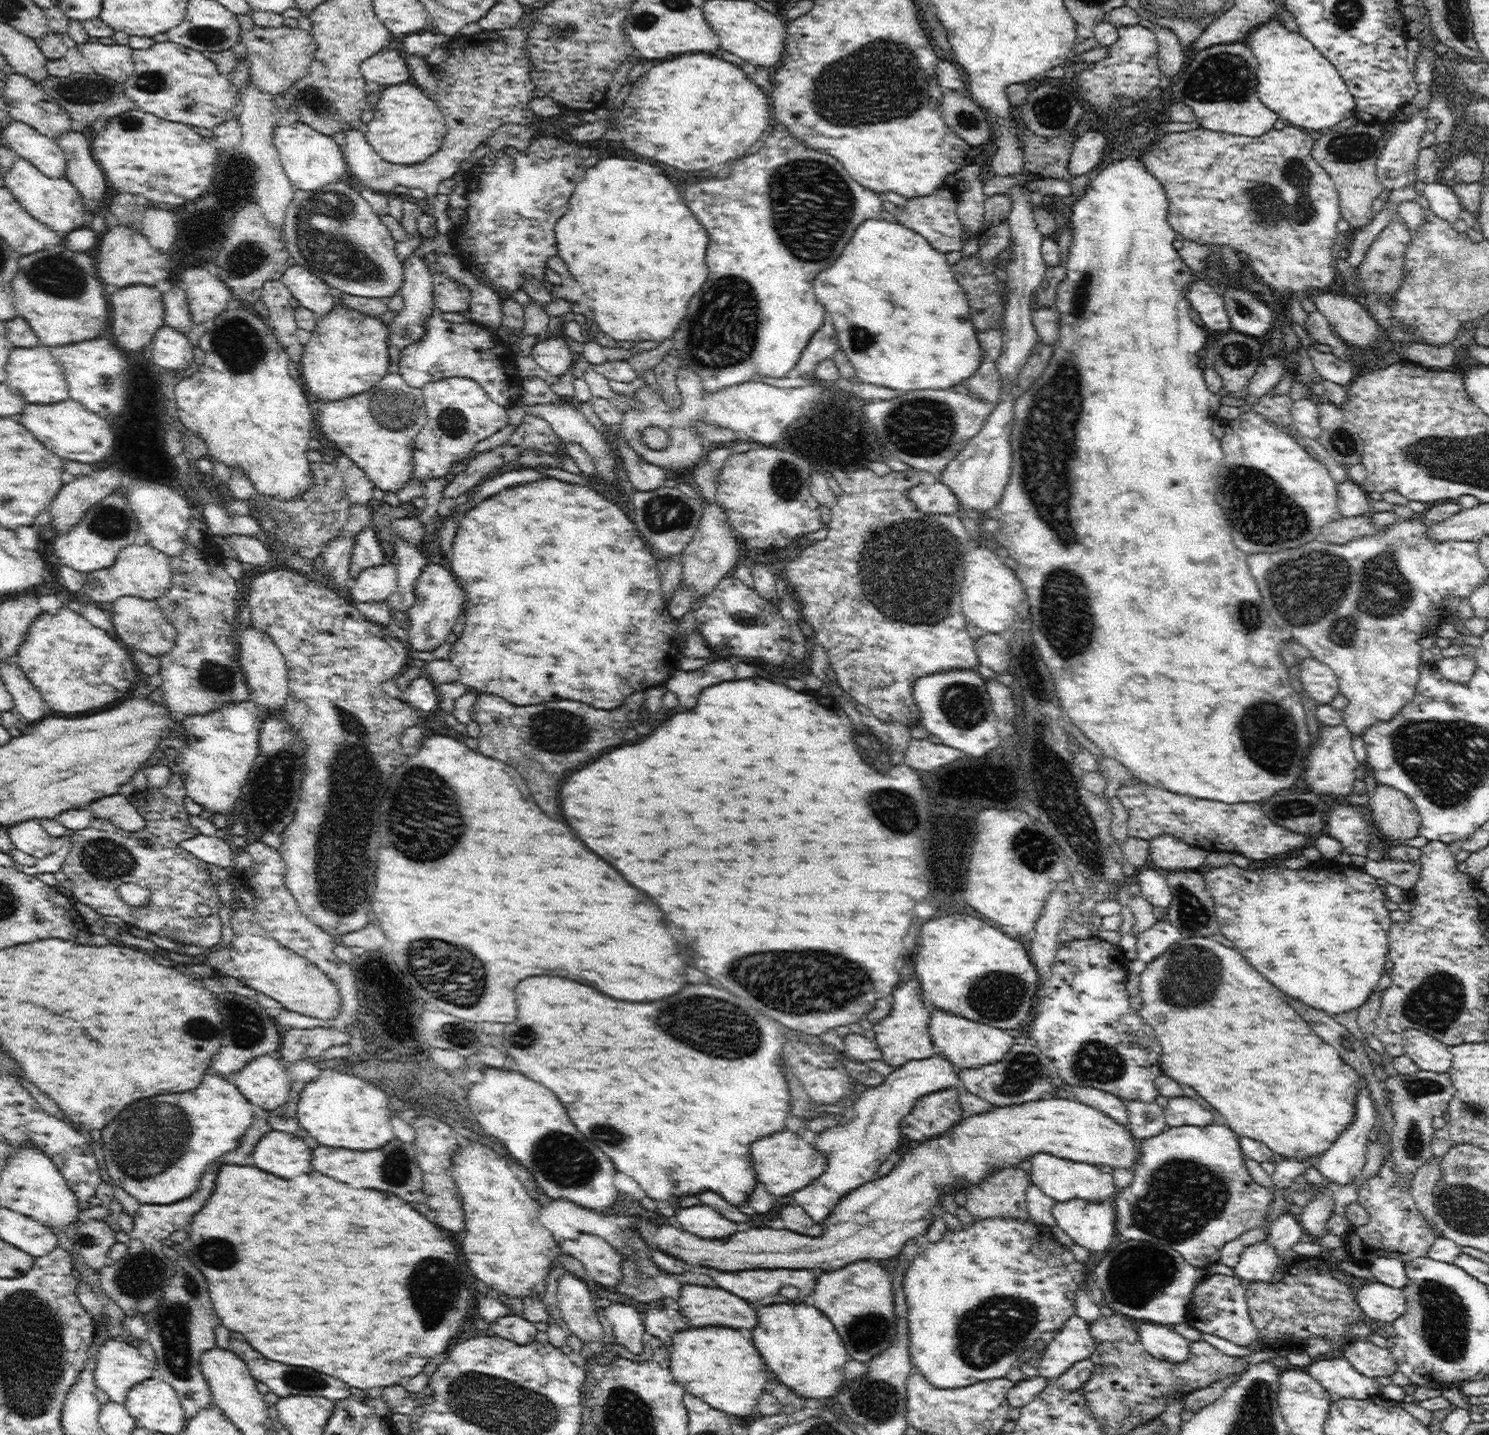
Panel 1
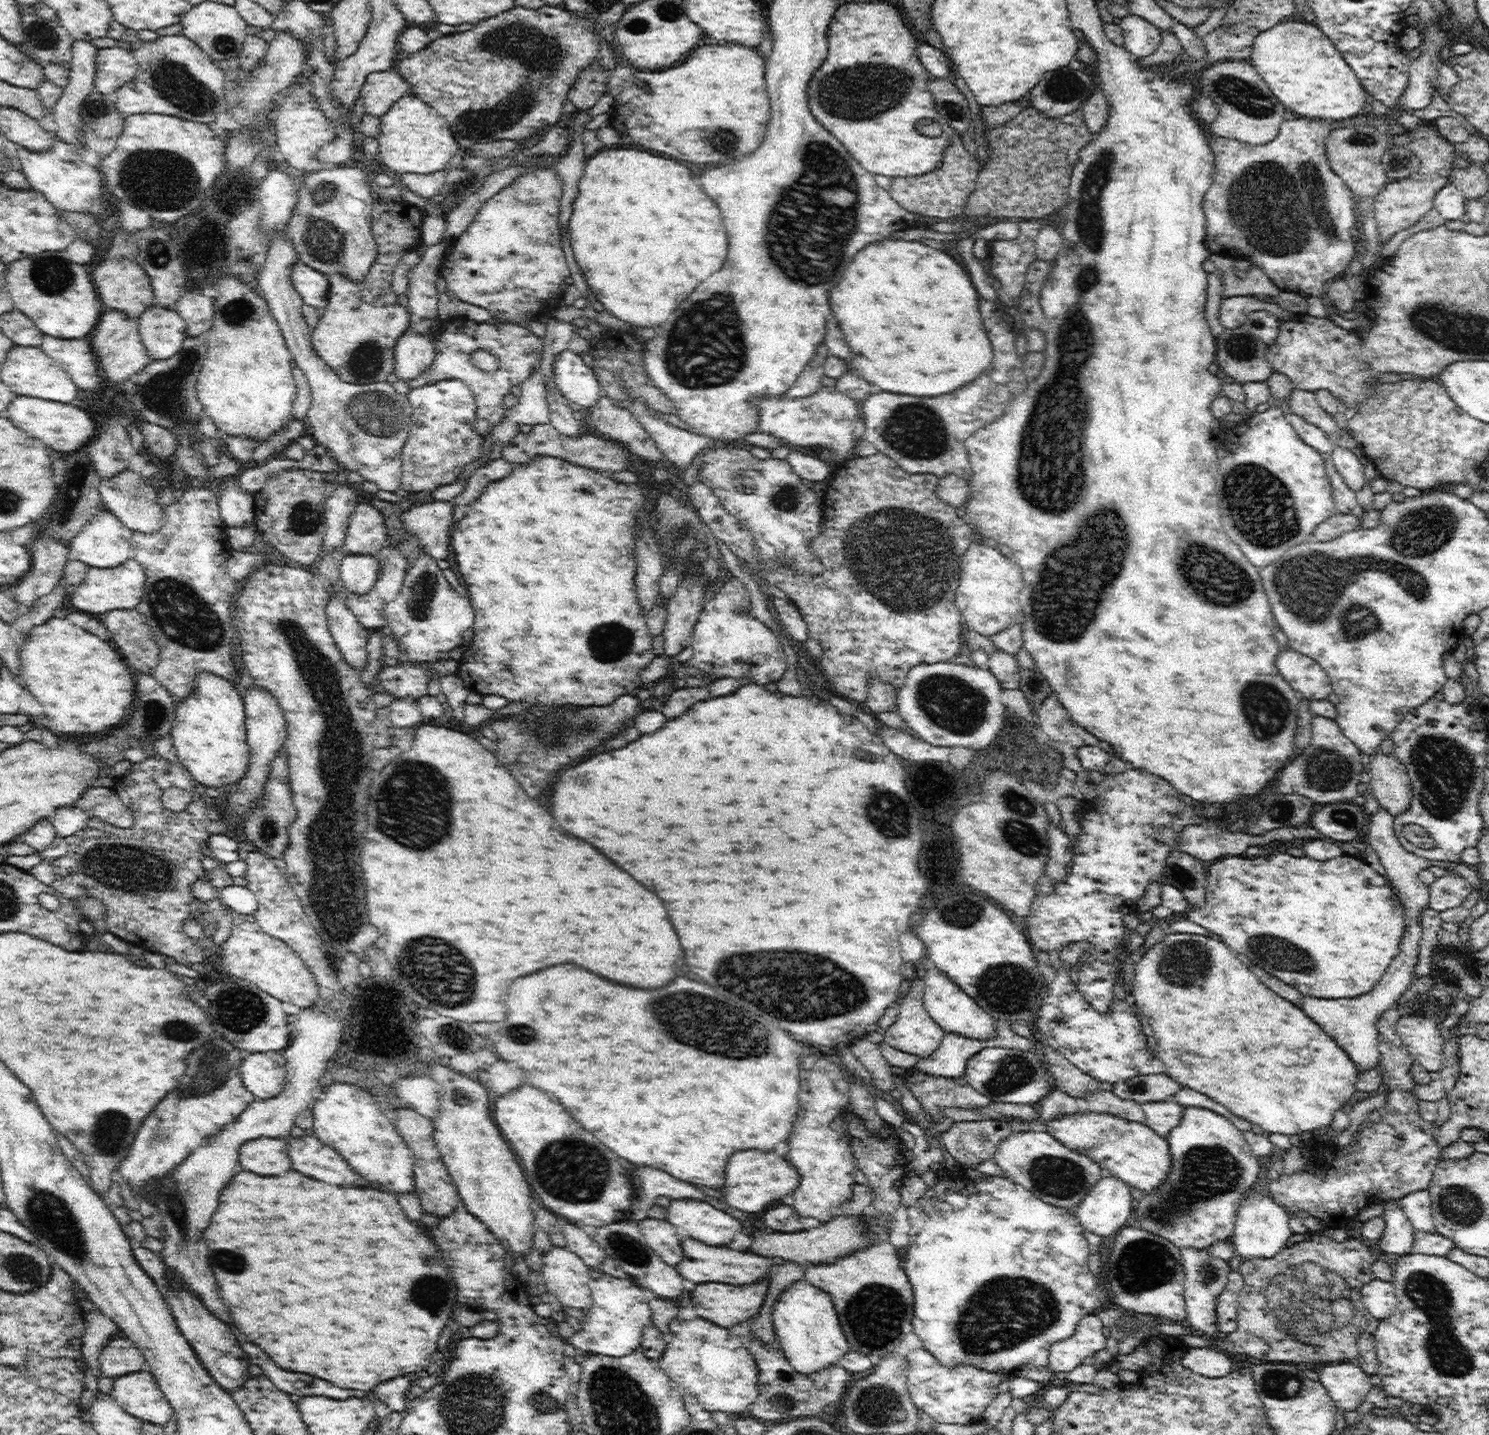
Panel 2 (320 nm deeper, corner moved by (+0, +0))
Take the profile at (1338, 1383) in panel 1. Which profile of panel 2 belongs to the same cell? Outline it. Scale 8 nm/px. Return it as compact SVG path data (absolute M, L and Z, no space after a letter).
M1356 1362L1323 1364L1313 1375L1324 1385L1337 1408L1344 1411L1356 1410L1366 1402L1373 1387L1370 1375Z

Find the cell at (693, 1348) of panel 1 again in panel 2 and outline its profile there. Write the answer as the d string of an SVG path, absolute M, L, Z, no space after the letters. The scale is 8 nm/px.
M702 1317L690 1322L670 1321L668 1346L660 1357L661 1369L680 1386L686 1386L692 1396L710 1412L720 1410L734 1415L744 1412L758 1396L759 1368L750 1350L740 1342L736 1334L730 1334L728 1327L718 1326Z

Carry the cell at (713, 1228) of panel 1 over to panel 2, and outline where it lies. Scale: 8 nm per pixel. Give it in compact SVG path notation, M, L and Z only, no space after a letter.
M671 1199L666 1220L676 1226L678 1234L688 1234L710 1246L730 1244L742 1230L742 1222L722 1210L716 1210L708 1202L698 1200Z

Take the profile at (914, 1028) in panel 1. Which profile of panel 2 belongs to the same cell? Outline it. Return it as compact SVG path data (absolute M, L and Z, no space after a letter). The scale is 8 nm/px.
M922 977L916 979L910 992L898 1004L898 1020L883 1030L886 1043L918 1057L932 1054L945 1035L924 1006L924 989L925 980Z

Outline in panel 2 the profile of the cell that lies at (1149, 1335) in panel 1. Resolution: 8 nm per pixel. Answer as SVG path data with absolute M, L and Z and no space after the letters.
M1216 1347L1189 1348L1182 1364L1208 1378L1226 1376L1233 1367L1230 1355Z

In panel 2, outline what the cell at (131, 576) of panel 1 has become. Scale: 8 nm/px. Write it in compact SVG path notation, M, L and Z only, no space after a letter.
M131 557L114 568L88 566L83 581L71 594L71 602L76 610L89 614L104 614L116 608L134 609L142 600L145 580L144 569Z

